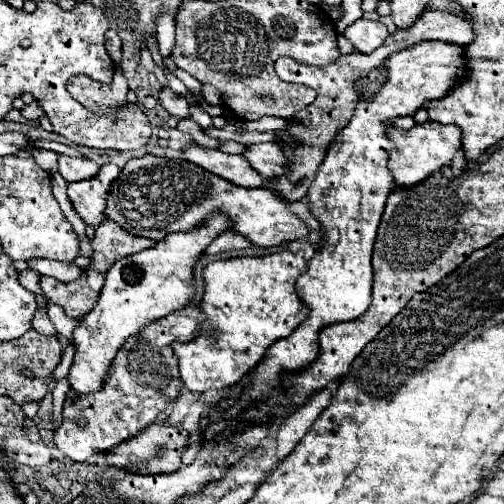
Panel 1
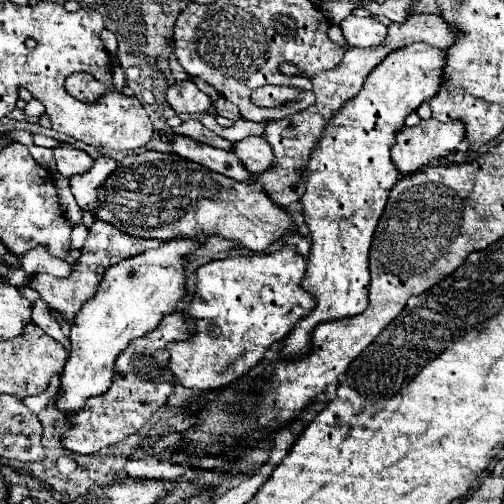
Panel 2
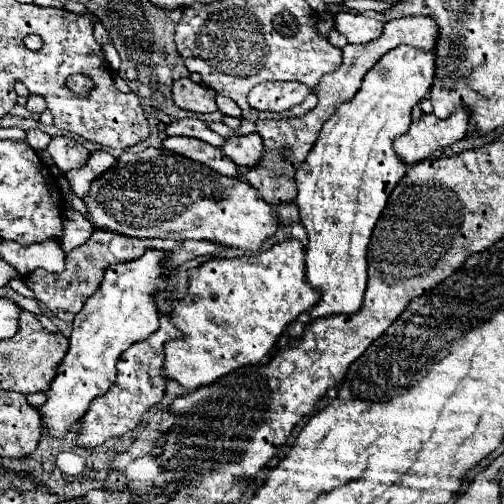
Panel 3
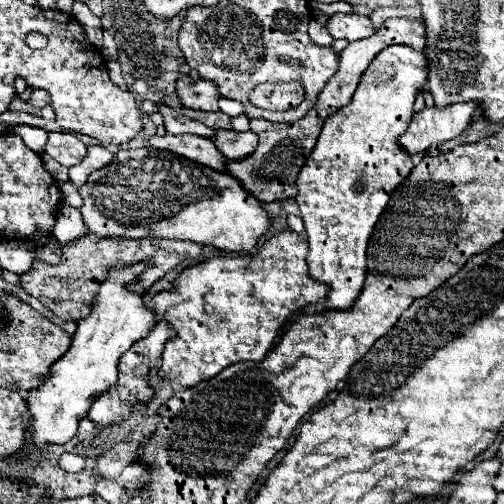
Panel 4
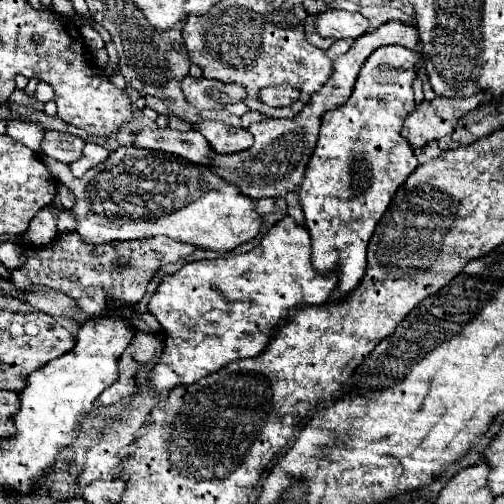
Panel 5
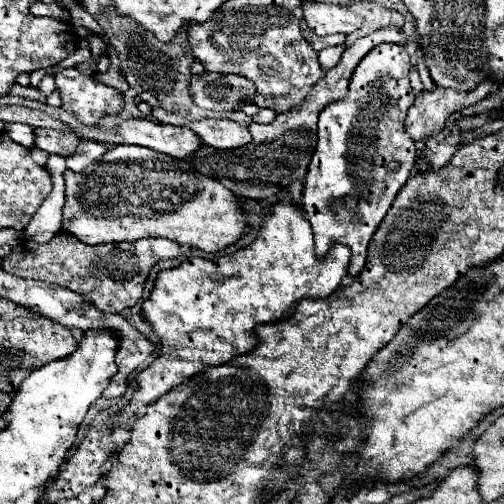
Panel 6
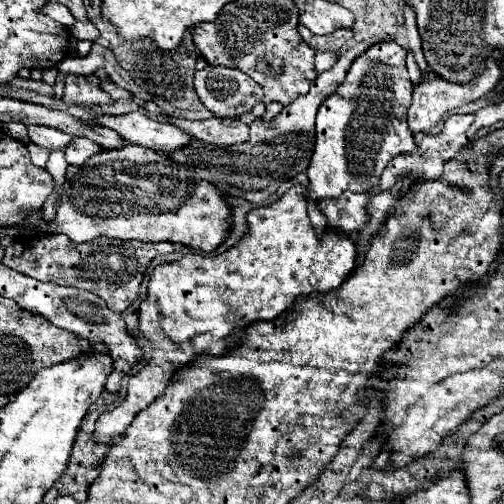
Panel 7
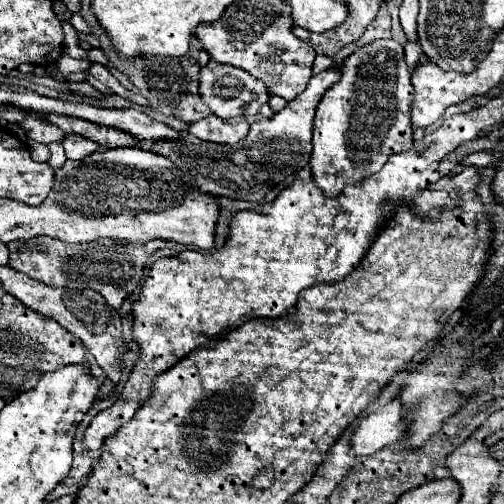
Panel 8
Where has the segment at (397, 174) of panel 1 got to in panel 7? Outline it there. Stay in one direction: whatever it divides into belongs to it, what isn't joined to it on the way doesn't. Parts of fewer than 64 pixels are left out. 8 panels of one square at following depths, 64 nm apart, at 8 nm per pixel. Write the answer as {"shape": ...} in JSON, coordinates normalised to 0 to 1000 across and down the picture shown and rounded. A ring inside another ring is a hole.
{"shape":[[[984,99],[980,111],[968,119],[964,127],[964,139],[956,143],[956,151],[948,151],[940,163],[933,167],[893,167],[885,159],[877,159],[873,151],[865,151],[861,143],[849,143],[849,151],[837,159],[833,171],[821,175],[821,202],[817,210],[810,214],[810,254],[817,266],[829,266],[829,262],[841,262],[849,266],[873,238],[885,222],[917,210],[917,206],[929,206],[929,202],[940,202],[940,198],[952,198],[960,187],[968,187],[992,159],[996,151],[996,107]]]}

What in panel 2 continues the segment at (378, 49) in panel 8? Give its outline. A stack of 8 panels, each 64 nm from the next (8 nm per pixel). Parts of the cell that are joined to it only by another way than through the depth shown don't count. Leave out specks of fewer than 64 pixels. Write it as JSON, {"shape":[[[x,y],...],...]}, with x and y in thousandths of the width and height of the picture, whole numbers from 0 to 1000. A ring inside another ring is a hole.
{"shape":[[[817,87],[817,91],[794,95],[790,103],[770,107],[766,119],[730,147],[710,190],[698,194],[690,206],[683,206],[683,214],[655,238],[651,254],[643,258],[643,270],[631,294],[623,298],[611,321],[611,333],[603,341],[607,381],[595,397],[603,409],[603,437],[619,464],[619,496],[611,508],[607,544],[599,552],[599,571],[623,587],[627,607],[603,635],[595,635],[583,647],[575,667],[567,667],[563,687],[556,694],[556,710],[575,714],[575,710],[611,702],[619,690],[619,655],[631,643],[655,639],[655,635],[698,631],[726,615],[730,563],[734,563],[730,496],[738,484],[746,444],[766,409],[770,385],[778,369],[794,357],[794,341],[774,317],[774,294],[782,286],[782,266],[794,254],[802,254],[802,234],[813,222],[821,222],[837,202],[853,198],[869,183],[877,167],[881,127],[885,127],[885,99],[873,99],[849,87]]]}

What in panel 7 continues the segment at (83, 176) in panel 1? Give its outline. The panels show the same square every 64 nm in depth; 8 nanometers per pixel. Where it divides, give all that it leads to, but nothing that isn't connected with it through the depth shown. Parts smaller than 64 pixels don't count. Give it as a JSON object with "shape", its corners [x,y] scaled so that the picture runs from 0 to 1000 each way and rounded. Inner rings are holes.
{"shape":[[[56,250],[56,266],[67,286],[95,294],[95,298],[127,298],[147,278],[147,270],[135,270],[111,254],[95,254],[95,250]]]}

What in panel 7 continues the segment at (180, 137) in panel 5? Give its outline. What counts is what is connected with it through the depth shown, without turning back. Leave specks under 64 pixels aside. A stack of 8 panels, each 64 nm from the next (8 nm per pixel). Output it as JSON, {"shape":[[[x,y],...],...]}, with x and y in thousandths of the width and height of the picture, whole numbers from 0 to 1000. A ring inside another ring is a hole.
{"shape":[[[258,222],[246,230],[198,230],[202,250],[234,262],[250,282],[302,294],[310,302],[349,302],[381,282],[381,270],[345,246],[294,234],[286,222]]]}

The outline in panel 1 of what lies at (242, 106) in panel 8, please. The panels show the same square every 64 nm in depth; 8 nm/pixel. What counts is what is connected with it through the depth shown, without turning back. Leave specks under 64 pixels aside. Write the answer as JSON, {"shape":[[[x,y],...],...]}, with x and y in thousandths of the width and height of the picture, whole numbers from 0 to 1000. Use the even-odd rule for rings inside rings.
{"shape":[[[321,175],[313,198],[317,198],[321,214],[325,214],[329,222],[337,222],[341,230],[353,230],[353,234],[377,230],[377,210],[373,210],[373,202],[369,202],[361,190],[345,187],[337,175]]]}

